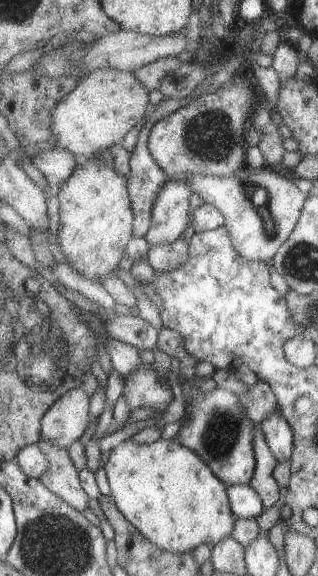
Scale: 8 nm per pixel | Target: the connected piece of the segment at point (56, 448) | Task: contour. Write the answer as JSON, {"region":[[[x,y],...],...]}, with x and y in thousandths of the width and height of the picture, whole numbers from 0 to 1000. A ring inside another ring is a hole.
{"region":[[[129,760],[119,771],[154,799],[154,811],[123,832],[135,833],[138,840],[164,849],[164,854],[211,868],[236,884],[270,882],[270,875],[277,877],[286,865],[258,847],[245,813],[226,802],[214,780],[138,760]]]}

